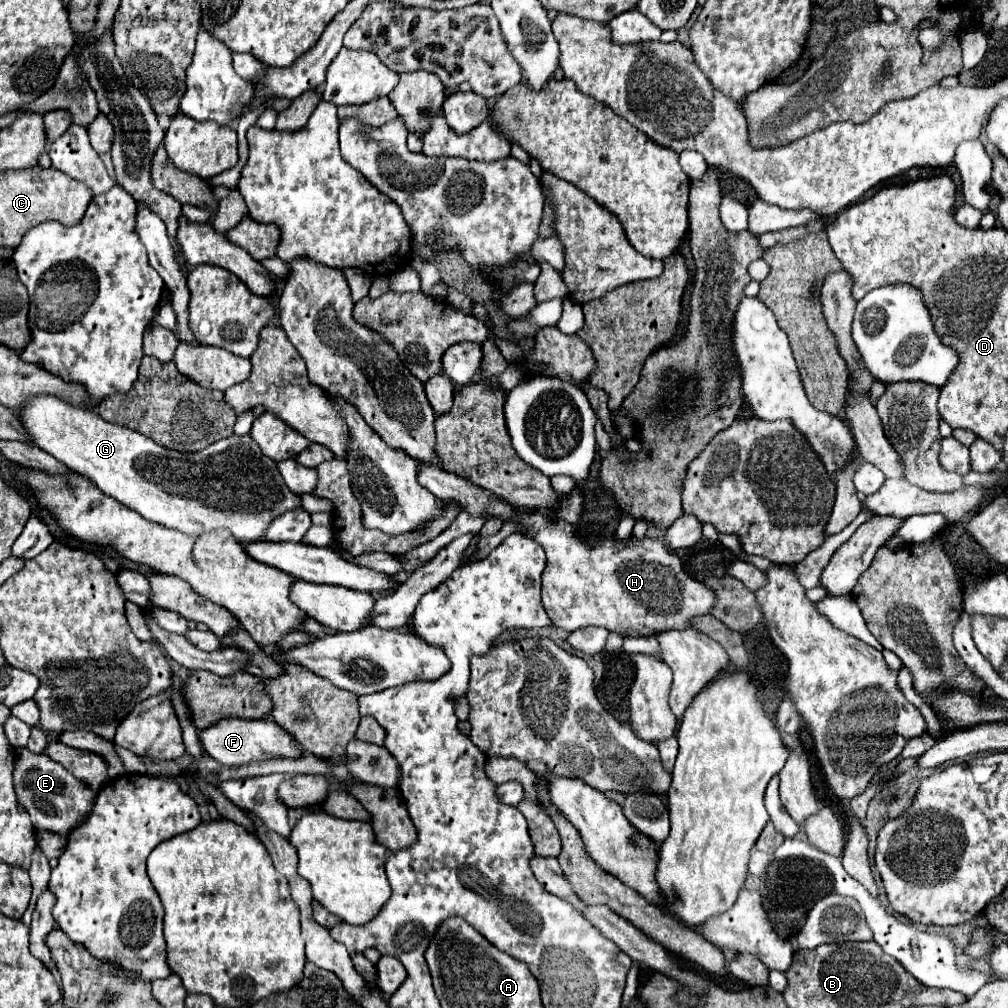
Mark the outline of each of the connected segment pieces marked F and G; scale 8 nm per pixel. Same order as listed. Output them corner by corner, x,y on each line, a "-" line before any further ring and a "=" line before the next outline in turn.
224,718
218,724
200,730
200,742
208,756
212,756
216,762
226,766
242,766
250,762
262,762
262,760
274,760
274,758
292,758
298,760
304,756
300,750
300,744
296,744
296,738
286,732
280,724
276,724
272,718
266,720
248,720
240,718
=
38,396
30,400
26,408
20,410
20,420
36,446
72,468
72,472
86,476
104,494
116,498
130,510
136,510
146,520
164,524
166,528
176,528
184,534
200,536
204,532
226,528
240,542
256,542
260,536
264,536
264,528
268,528
276,516
292,512
292,508
302,508
302,498
290,492
280,476
278,464
260,452
260,446
250,434
232,434
198,452
176,452
156,444
152,438
136,430
104,422
96,412
74,408
56,396

